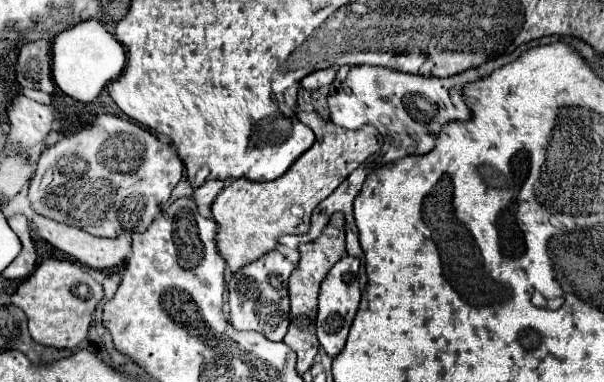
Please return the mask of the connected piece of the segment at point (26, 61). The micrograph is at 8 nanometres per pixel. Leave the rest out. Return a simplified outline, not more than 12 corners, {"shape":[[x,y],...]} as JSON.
{"shape":[[51,42],[21,48],[17,80],[23,88],[55,92]]}

